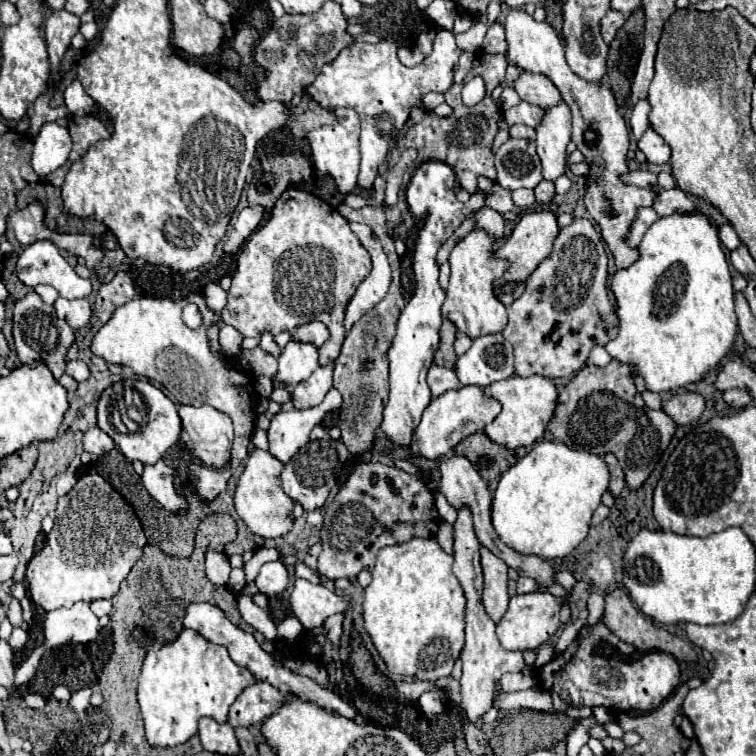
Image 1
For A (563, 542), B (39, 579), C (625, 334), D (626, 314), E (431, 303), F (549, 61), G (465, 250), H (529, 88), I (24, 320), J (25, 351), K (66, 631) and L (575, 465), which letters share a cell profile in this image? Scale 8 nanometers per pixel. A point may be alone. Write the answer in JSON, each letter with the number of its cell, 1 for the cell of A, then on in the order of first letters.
{"A":1,"B":2,"C":3,"D":3,"E":4,"F":5,"G":6,"H":7,"I":8,"J":8,"K":9,"L":1}

